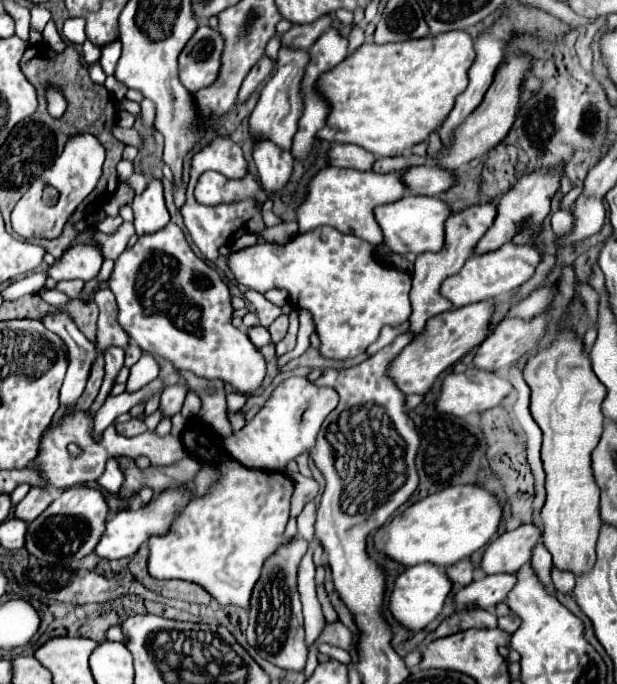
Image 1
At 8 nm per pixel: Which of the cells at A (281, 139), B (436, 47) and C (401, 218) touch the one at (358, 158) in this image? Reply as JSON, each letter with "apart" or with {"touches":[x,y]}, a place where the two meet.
{"A":"apart","B":{"touches":[356,145]},"C":"apart"}

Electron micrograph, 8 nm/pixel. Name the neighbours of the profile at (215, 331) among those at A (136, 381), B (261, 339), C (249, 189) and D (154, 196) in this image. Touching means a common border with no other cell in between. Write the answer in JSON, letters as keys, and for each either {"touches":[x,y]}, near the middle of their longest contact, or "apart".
{"A":{"touches":[149,353]},"B":{"touches":[250,340]},"C":"apart","D":{"touches":[155,231]}}

